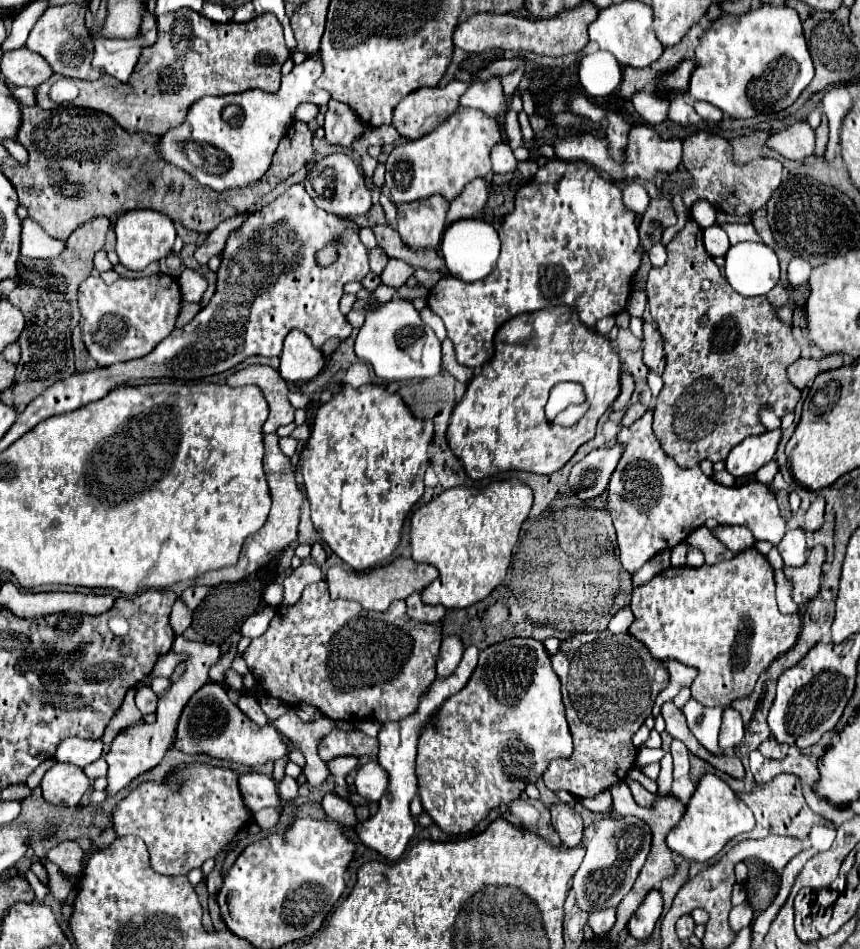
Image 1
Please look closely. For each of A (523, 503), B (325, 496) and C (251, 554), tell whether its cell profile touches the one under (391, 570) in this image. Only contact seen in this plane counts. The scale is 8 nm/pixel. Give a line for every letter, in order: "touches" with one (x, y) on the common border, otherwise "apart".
A: touches (427, 564)
B: touches (369, 569)
C: apart

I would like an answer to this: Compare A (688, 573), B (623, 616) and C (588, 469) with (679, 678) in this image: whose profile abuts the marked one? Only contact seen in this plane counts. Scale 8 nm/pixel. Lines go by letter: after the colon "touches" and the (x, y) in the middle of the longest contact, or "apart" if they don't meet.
A: touches (685, 666)
B: apart
C: apart

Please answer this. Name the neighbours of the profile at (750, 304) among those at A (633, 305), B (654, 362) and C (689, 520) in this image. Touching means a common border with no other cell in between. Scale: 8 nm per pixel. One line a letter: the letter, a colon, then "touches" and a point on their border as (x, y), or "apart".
A: touches (646, 295)
B: touches (662, 345)
C: touches (661, 445)

